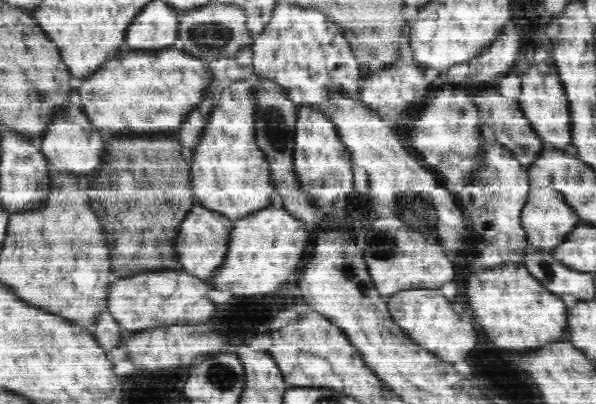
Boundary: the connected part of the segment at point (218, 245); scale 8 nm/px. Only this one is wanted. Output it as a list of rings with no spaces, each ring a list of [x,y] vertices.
[[[197,203],[192,207],[187,218],[184,218],[180,226],[180,234],[177,240],[176,249],[180,253],[180,262],[186,272],[198,278],[212,278],[218,274],[220,266],[223,266],[227,260],[228,253],[231,249],[231,232],[236,228],[236,219],[230,219],[228,216],[220,213],[218,210],[212,210]]]

